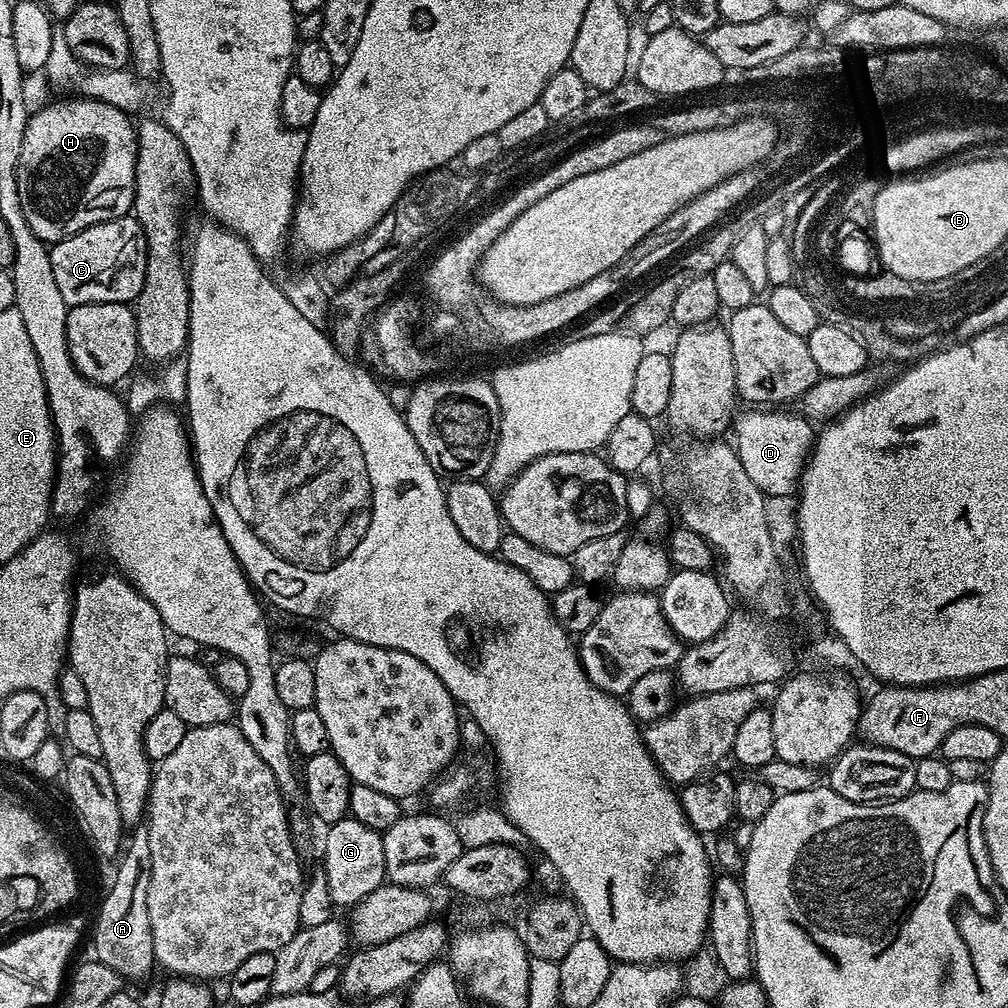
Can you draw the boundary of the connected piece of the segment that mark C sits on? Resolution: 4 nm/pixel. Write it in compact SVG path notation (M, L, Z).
M132 214L90 226L51 245L50 266L54 266L54 278L58 281L58 290L69 306L102 302L131 305L142 290L142 282L146 278L146 238L142 226Z

